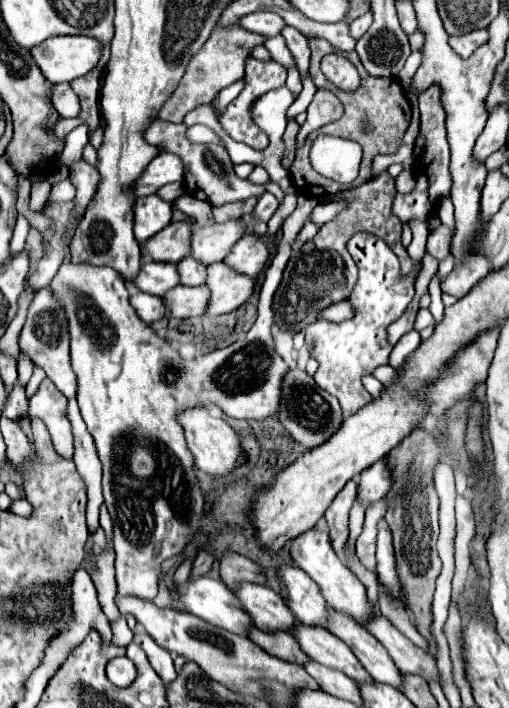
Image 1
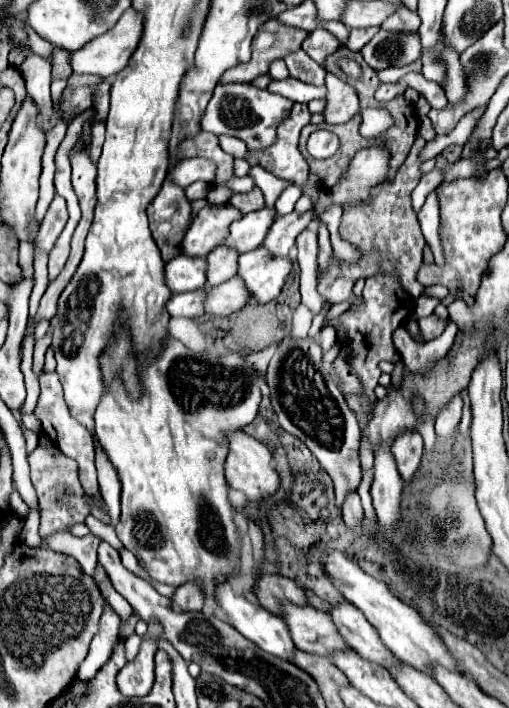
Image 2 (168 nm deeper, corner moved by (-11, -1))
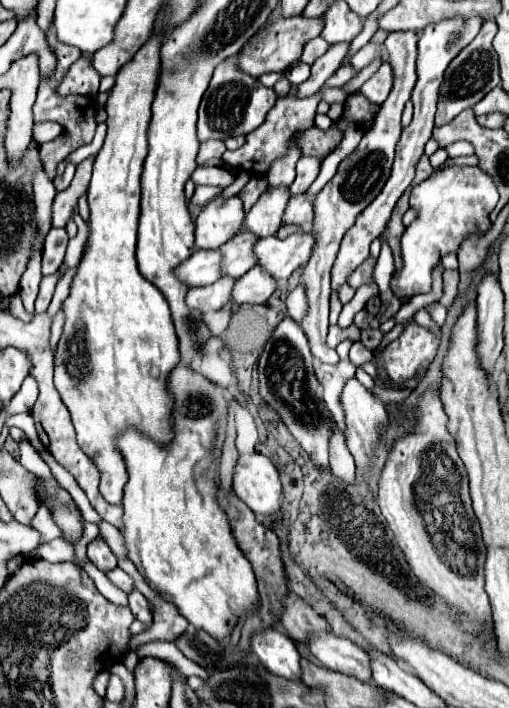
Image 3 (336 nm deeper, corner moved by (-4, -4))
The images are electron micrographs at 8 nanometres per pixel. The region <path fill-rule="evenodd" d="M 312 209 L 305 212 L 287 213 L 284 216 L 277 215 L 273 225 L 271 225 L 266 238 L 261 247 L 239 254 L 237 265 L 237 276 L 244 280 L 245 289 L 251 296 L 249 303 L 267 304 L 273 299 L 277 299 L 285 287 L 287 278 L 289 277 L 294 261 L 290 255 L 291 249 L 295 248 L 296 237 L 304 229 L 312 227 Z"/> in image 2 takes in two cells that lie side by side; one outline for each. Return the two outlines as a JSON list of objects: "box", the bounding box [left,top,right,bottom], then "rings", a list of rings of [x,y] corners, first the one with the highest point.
[{"box":[262,209,312,256],"rings":[[[311,209],[302,213],[294,210],[284,216],[277,215],[262,246],[273,255],[287,256],[291,253],[291,249],[295,248],[298,234],[304,229],[312,227],[312,214]]]},{"box":[237,246,293,304],"rings":[[[264,246],[239,254],[237,276],[244,280],[245,289],[251,296],[249,303],[267,304],[277,299],[293,265],[290,254],[273,255]]]}]

